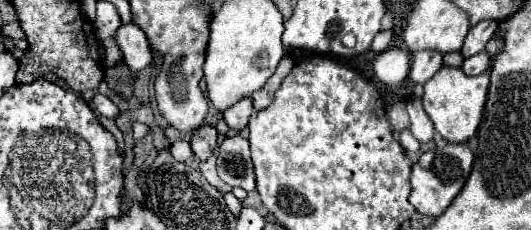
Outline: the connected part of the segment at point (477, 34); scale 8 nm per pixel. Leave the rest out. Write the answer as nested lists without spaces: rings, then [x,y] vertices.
[[[482,20],[482,22],[478,22],[474,28],[470,28],[460,54],[464,58],[468,58],[468,56],[474,56],[474,54],[482,52],[484,46],[486,46],[486,42],[490,40],[490,36],[496,32],[496,28],[498,28],[498,22],[494,22],[494,20]]]

